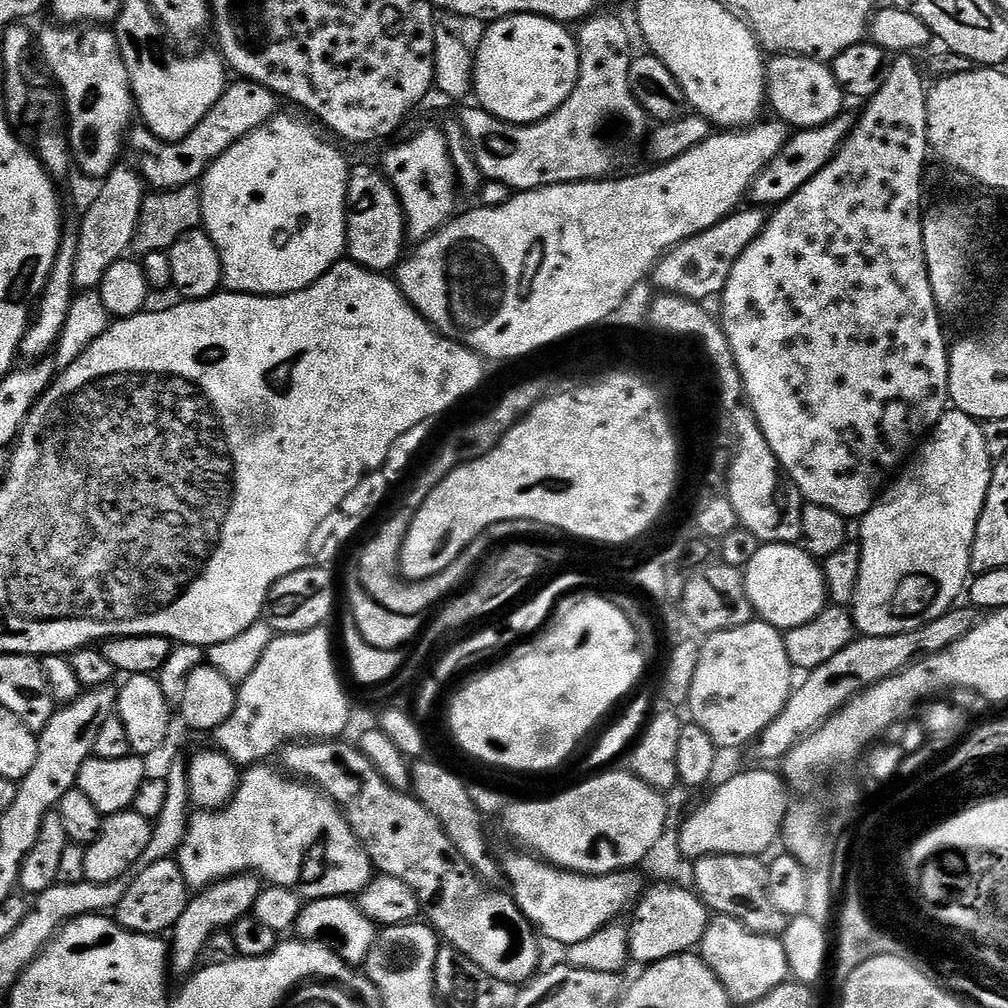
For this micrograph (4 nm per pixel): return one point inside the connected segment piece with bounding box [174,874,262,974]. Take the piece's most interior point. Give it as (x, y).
(215, 909)

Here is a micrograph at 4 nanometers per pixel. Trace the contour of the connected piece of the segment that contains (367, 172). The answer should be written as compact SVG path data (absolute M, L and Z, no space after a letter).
M372 168L351 169L348 177L348 246L347 255L371 272L388 274L405 255L406 225L398 194L383 171Z

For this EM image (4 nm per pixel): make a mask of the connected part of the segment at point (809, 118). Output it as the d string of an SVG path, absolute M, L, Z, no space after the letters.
M776 54L766 64L766 100L785 125L796 130L821 128L845 111L846 97L825 61Z

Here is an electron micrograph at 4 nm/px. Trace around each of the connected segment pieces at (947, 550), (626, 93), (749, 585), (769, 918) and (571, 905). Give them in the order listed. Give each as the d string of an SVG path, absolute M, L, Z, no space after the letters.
M945 412L915 449L903 471L891 481L892 489L890 484L878 503L860 520L862 570L858 574L858 590L850 605L852 623L859 635L885 636L918 630L918 626L942 618L942 614L959 601L956 599L965 595L972 566L972 543L988 497L993 467L981 421L965 412Z
M600 10L579 21L578 28L580 32L575 33L580 51L578 82L570 98L566 98L558 110L536 124L507 124L479 106L459 113L474 158L485 178L502 182L516 192L529 192L555 184L577 184L580 180L603 180L624 170L619 168L626 167L635 158L636 147L645 143L650 132L650 117L630 90L628 75L634 51L627 26L614 13Z
M761 544L758 554L750 558L750 562L742 571L753 613L765 624L773 624L778 629L806 626L806 622L818 618L820 611L829 603L828 591L824 585L823 567L809 552L804 551L803 547L795 544Z
M714 854L703 856L691 867L694 891L704 901L709 913L734 918L760 936L783 937L790 917L775 908L770 898L768 864L761 857Z
M516 850L508 861L504 860L502 872L512 882L510 895L524 917L545 941L553 940L561 946L594 938L598 930L619 917L616 916L619 912L626 911L628 904L629 908L635 905L646 888L646 883L644 884L636 870L614 872L606 876L589 876L556 867L540 856L524 850Z

